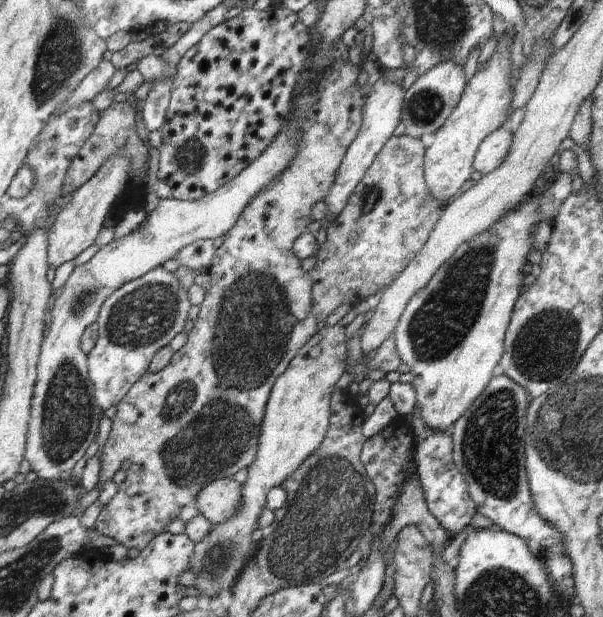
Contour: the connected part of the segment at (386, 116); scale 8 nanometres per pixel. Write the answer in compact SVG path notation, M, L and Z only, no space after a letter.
M385 76L379 78L371 92L365 97L365 106L363 106L363 123L357 137L353 140L353 143L349 146L339 169L335 180L333 180L333 186L329 190L329 194L323 200L327 204L327 214L325 218L320 220L321 232L318 236L322 237L331 226L333 220L337 220L337 216L341 214L341 210L345 208L349 196L353 194L355 188L359 185L359 182L365 176L365 172L369 169L369 166L373 163L373 160L377 157L379 150L383 148L383 144L400 131L400 119L401 119L401 106L403 96L402 84L400 82L391 82L391 80L385 80Z

